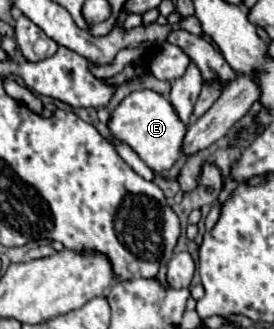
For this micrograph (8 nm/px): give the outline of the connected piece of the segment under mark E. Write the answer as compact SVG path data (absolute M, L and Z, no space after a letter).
M138 90L126 96L112 112L108 128L118 140L126 142L154 172L166 172L180 160L184 152L184 136L188 130L170 100L152 90Z

